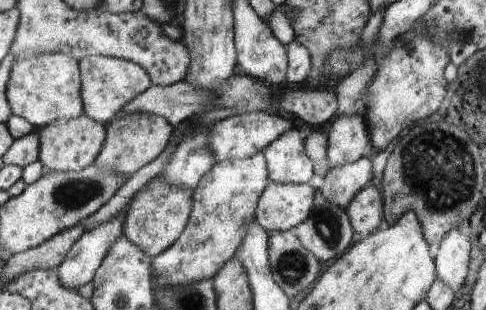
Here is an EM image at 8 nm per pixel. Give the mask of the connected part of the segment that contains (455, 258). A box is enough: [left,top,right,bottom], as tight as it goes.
[434,221,470,293]

